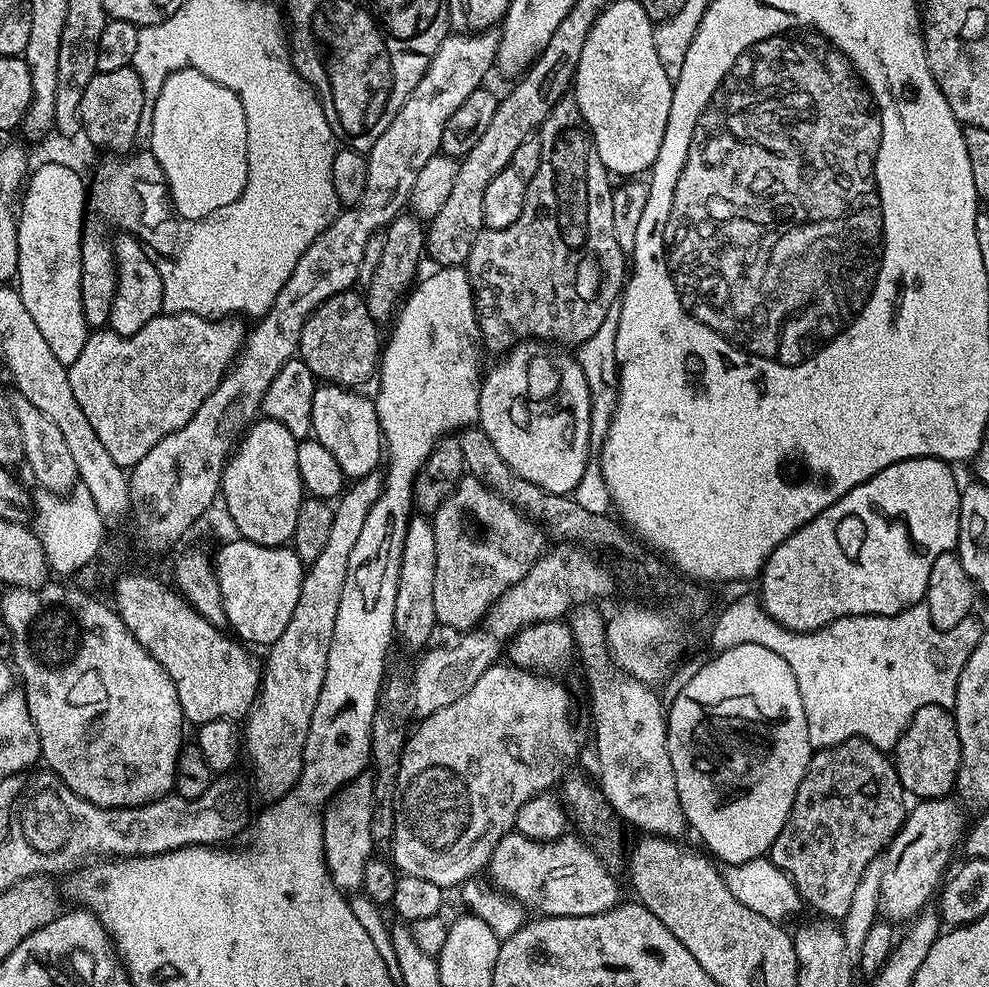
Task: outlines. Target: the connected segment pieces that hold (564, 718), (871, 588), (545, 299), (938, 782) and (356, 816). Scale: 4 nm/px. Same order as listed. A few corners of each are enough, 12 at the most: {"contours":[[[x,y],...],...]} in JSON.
{"contours":[[[491,664],[405,739],[390,859],[487,869],[580,748],[572,696]],[[945,461],[886,466],[758,577],[792,632],[921,603],[958,538]],[[576,101],[466,261],[490,347],[579,346],[626,283]],[[955,715],[912,716],[894,763],[905,793],[947,797],[960,769]],[[373,777],[344,785],[324,817],[324,865],[360,888],[374,855]]]}

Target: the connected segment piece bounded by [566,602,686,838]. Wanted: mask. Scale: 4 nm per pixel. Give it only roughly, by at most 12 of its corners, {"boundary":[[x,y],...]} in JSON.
{"boundary":[[606,616],[566,623],[596,719],[598,786],[625,825],[686,821],[665,705],[608,653]]}

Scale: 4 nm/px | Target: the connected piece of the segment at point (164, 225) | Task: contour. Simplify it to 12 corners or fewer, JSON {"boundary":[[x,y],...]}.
{"boundary":[[151,150],[109,155],[90,180],[82,314],[114,306],[112,228],[161,257],[178,248],[164,171]]}

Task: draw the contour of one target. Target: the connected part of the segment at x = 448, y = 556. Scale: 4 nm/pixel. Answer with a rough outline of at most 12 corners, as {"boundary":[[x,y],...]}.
{"boundary":[[465,475],[431,517],[434,614],[471,630],[545,529]]}

